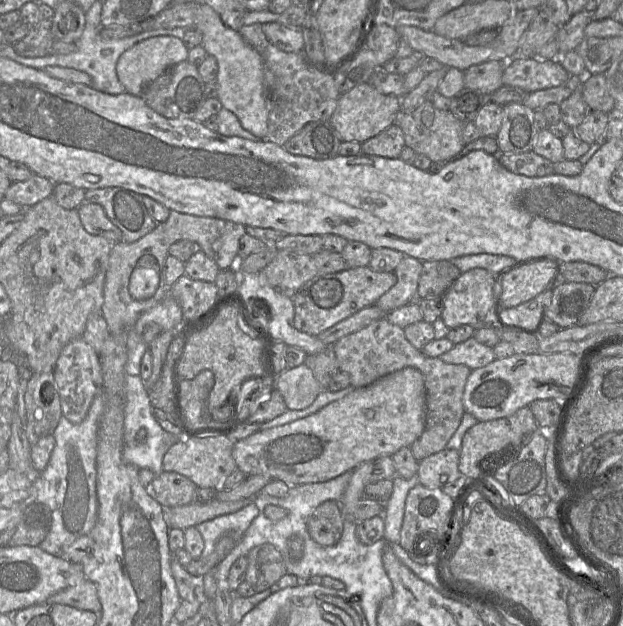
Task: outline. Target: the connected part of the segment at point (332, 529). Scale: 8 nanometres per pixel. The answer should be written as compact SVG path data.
M326 501L307 518L310 537L321 546L334 546L343 532L343 515L340 502Z

